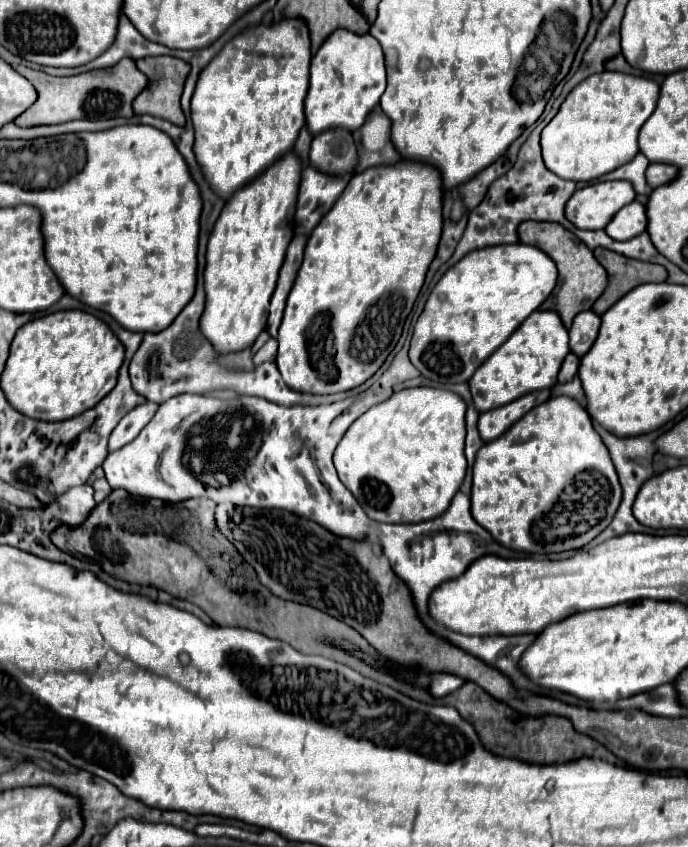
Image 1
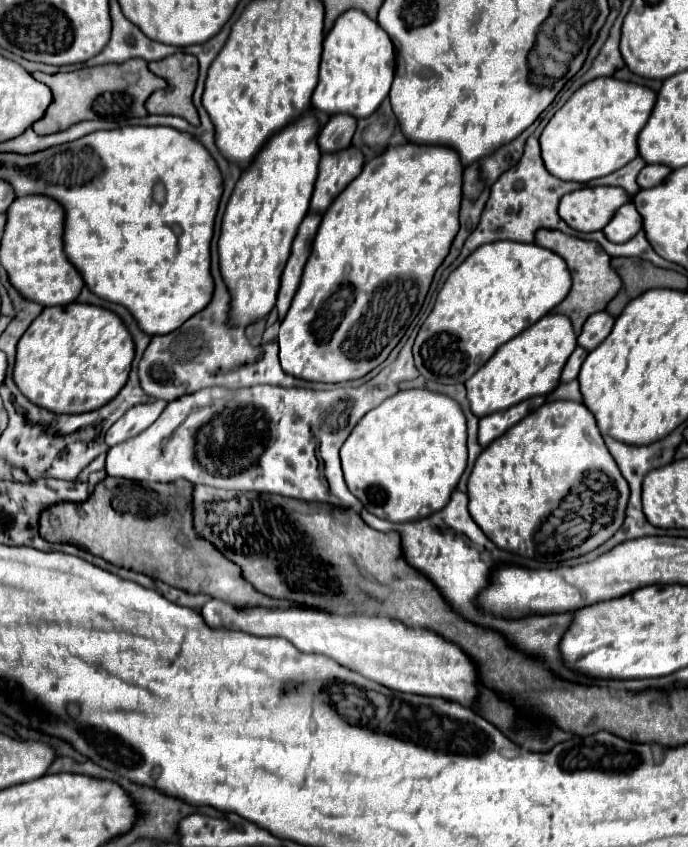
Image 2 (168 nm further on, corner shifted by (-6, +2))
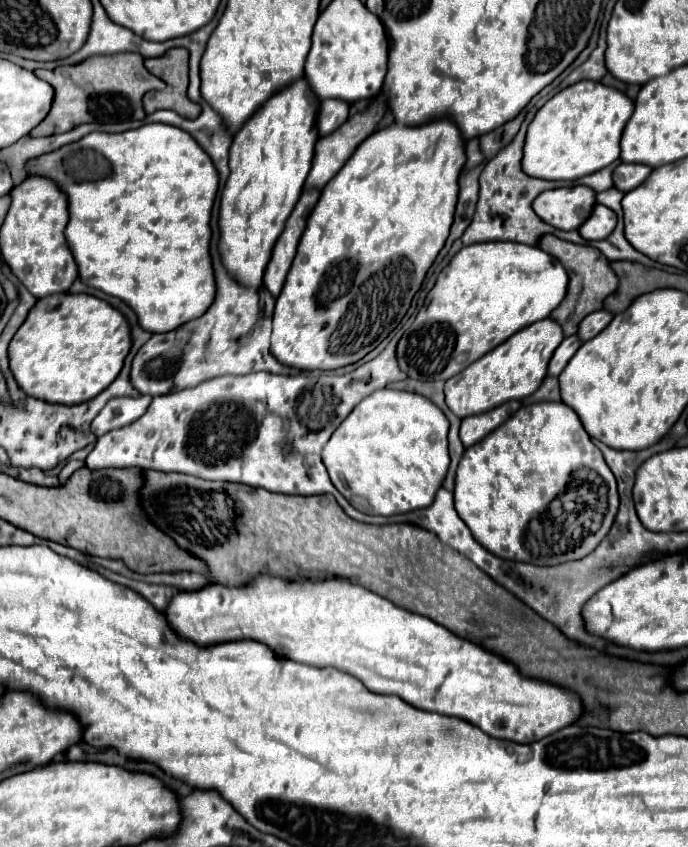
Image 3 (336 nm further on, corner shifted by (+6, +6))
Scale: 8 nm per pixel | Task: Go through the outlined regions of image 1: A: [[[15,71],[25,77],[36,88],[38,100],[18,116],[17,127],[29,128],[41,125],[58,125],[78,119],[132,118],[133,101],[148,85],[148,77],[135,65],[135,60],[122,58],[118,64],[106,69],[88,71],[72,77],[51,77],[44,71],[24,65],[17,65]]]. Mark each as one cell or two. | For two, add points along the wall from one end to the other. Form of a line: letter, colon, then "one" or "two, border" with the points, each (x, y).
A: one

